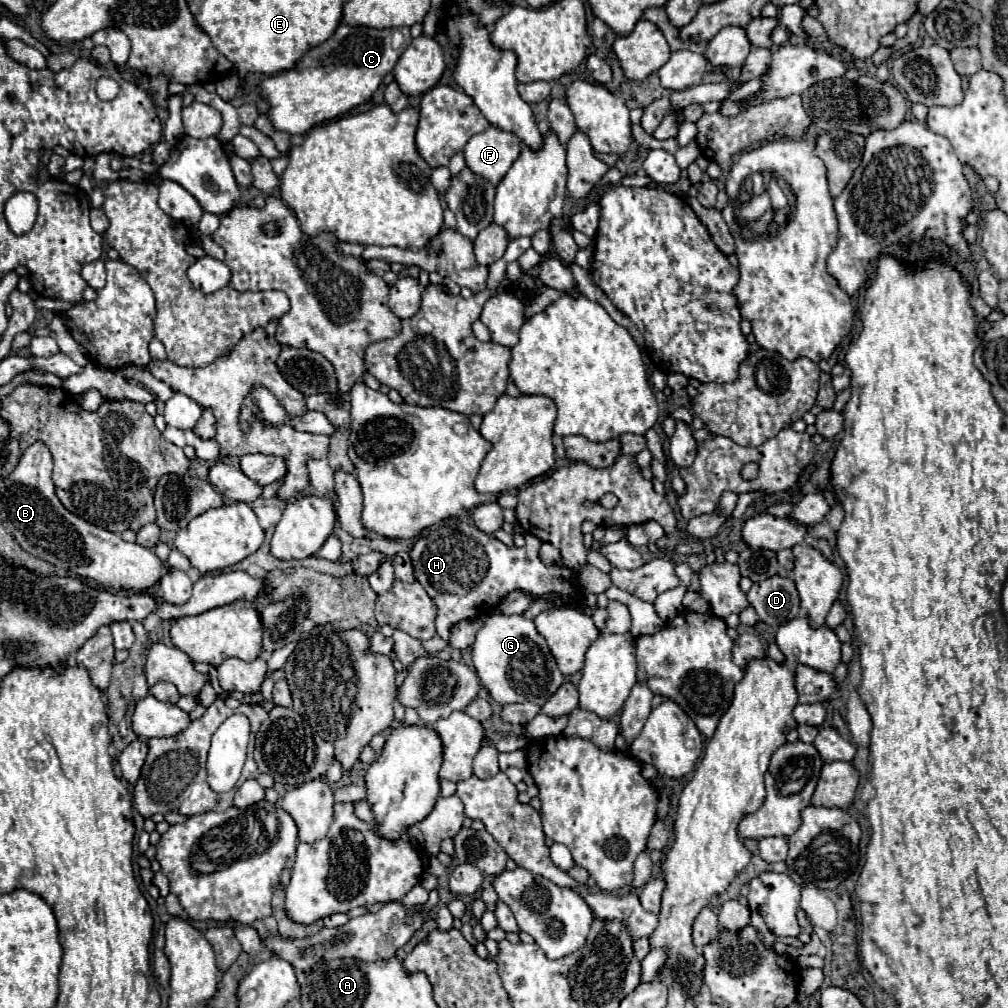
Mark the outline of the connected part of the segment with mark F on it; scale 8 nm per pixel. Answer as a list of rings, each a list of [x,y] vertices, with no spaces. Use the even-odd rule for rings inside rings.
[[[489,126],[485,132],[479,132],[465,144],[463,154],[473,174],[499,184],[499,180],[519,156],[521,144],[523,142],[513,132]]]

